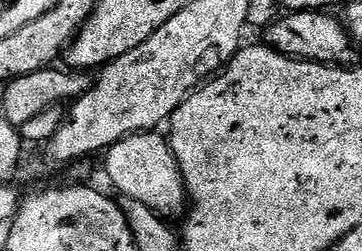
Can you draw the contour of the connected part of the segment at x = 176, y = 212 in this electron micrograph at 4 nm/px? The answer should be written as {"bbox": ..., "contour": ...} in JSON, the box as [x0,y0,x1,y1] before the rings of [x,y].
{"bbox":[103,131,187,218],"contour":[[[157,131],[133,133],[112,145],[103,157],[105,173],[109,176],[110,183],[122,193],[122,198],[143,203],[143,207],[151,207],[151,211],[160,217],[180,218],[187,209],[185,180],[168,140],[159,134]]]}

